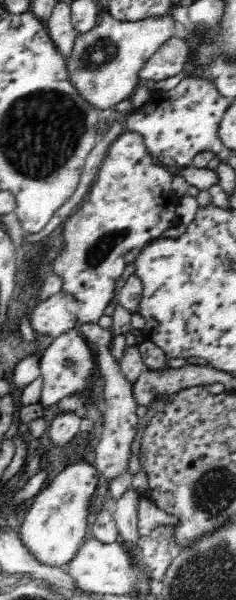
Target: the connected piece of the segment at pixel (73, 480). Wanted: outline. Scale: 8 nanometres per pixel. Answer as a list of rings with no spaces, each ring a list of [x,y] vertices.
[[[84,459],[76,461],[48,481],[44,489],[26,504],[19,536],[27,551],[40,563],[62,568],[70,559],[74,559],[86,537],[86,515],[99,475],[94,464]]]

